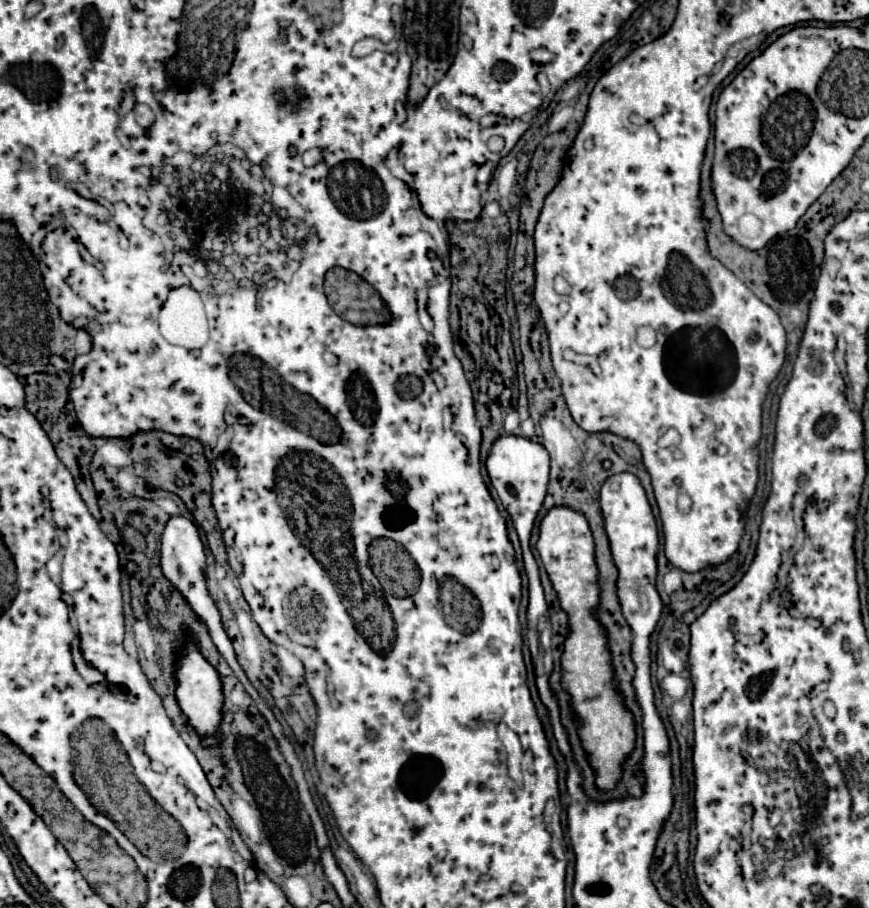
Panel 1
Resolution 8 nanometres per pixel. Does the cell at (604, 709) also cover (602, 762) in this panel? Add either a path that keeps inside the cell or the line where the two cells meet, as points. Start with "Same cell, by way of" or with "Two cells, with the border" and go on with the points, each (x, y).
Same cell, by way of (614, 736)

